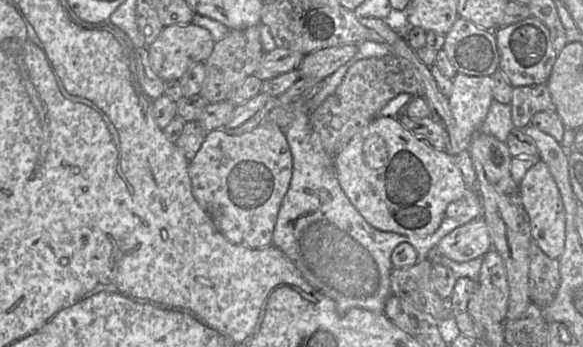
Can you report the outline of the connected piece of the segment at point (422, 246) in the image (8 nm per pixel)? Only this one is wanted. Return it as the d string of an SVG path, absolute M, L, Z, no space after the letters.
M358 43L355 55L323 80L321 89L304 106L301 113L282 129L291 150L293 170L272 238L273 246L288 257L316 291L342 307L360 307L376 312L383 312L386 301L392 294L390 276L394 266L391 254L398 244L409 243L417 251L418 259L441 263L450 268L458 278L468 277L475 281L479 279L483 258L456 262L436 250L436 245L444 236L483 214L480 196L474 188L468 187L463 198L459 200L466 204L465 212L456 217L445 217L431 235L412 237L376 229L365 221L343 192L337 180L334 159L324 152L319 136L310 128L311 114L335 91L353 64L363 59L380 58L388 54L391 54L390 49L382 43Z

